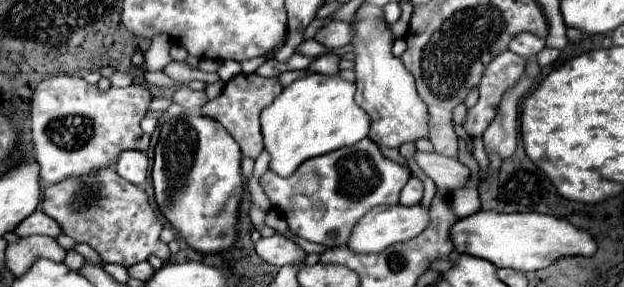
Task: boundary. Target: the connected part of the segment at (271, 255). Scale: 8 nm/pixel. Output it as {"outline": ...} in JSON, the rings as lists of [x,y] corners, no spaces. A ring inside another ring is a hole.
{"outline":[[[272,235],[272,237],[262,237],[256,243],[256,253],[268,261],[270,265],[284,267],[284,265],[300,265],[306,259],[306,251],[300,249],[294,241],[290,241],[284,235]]]}

